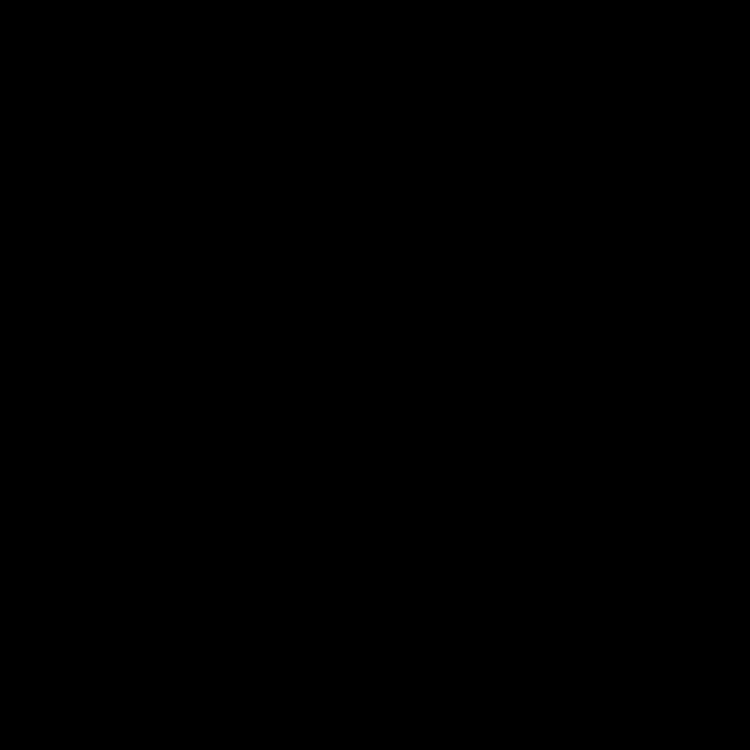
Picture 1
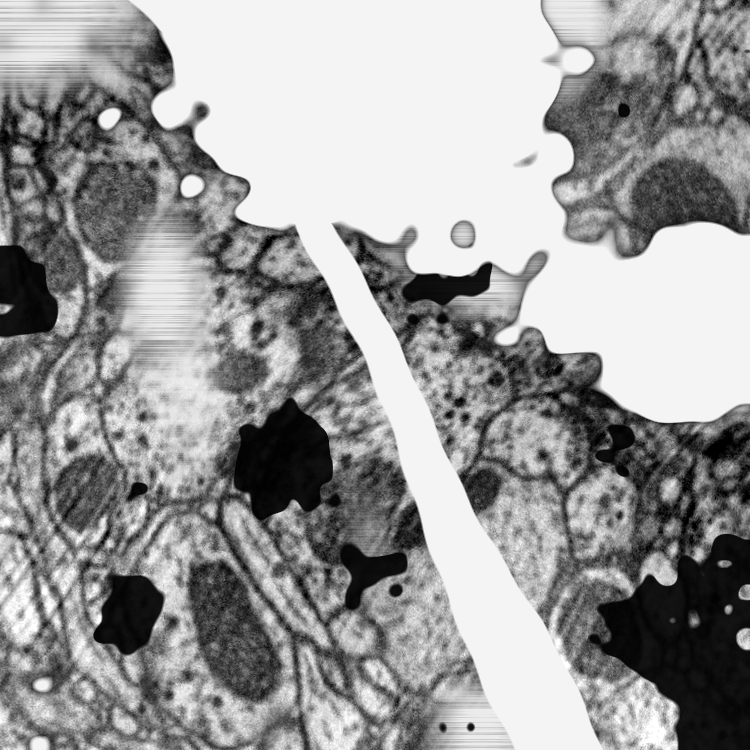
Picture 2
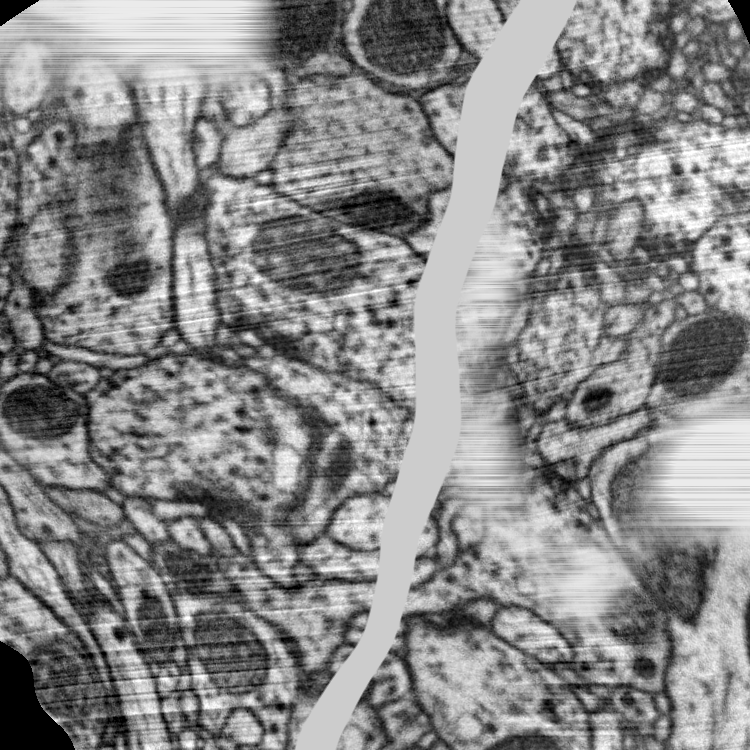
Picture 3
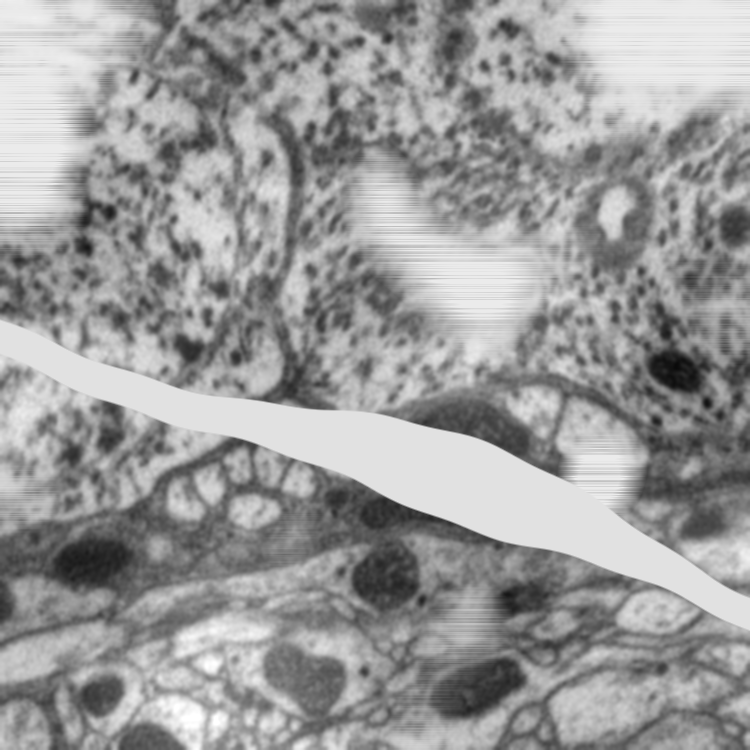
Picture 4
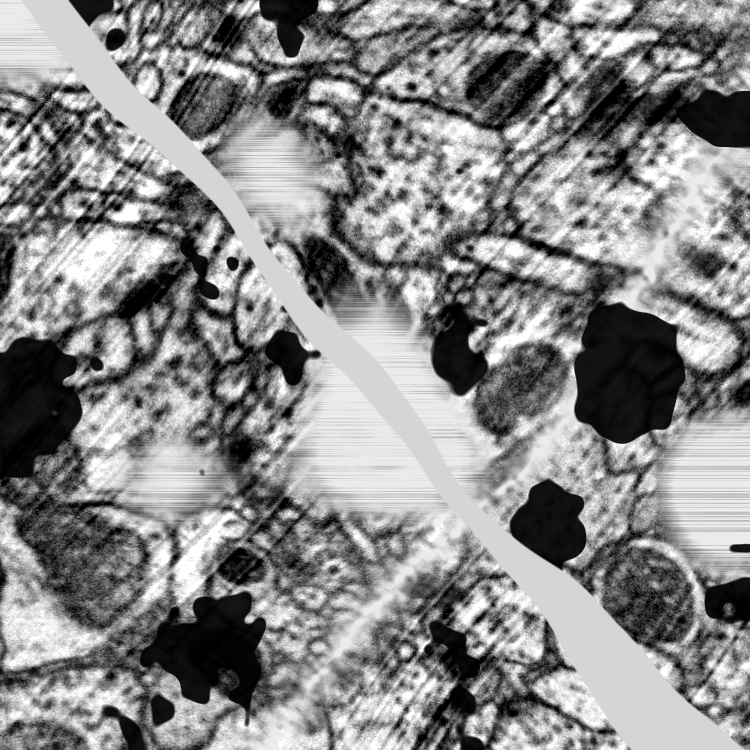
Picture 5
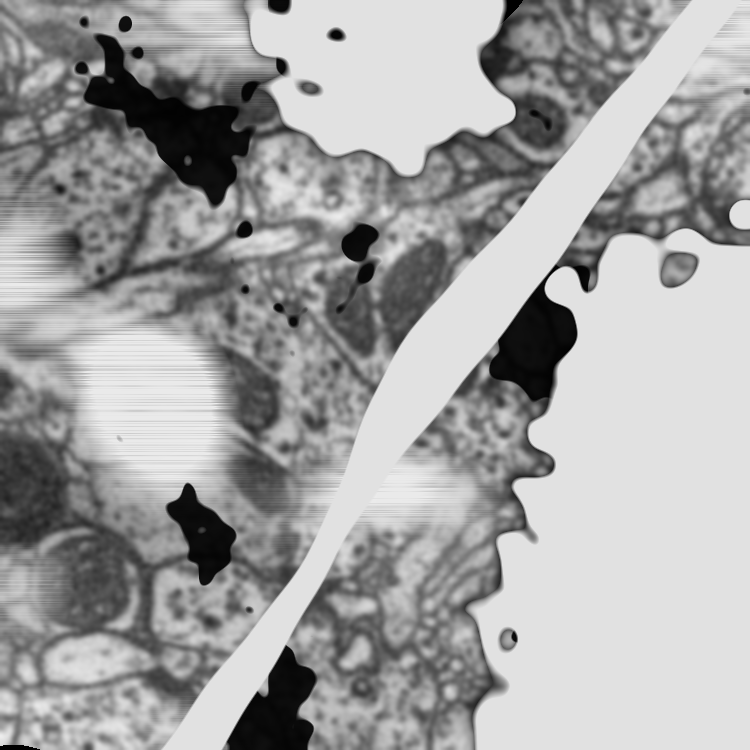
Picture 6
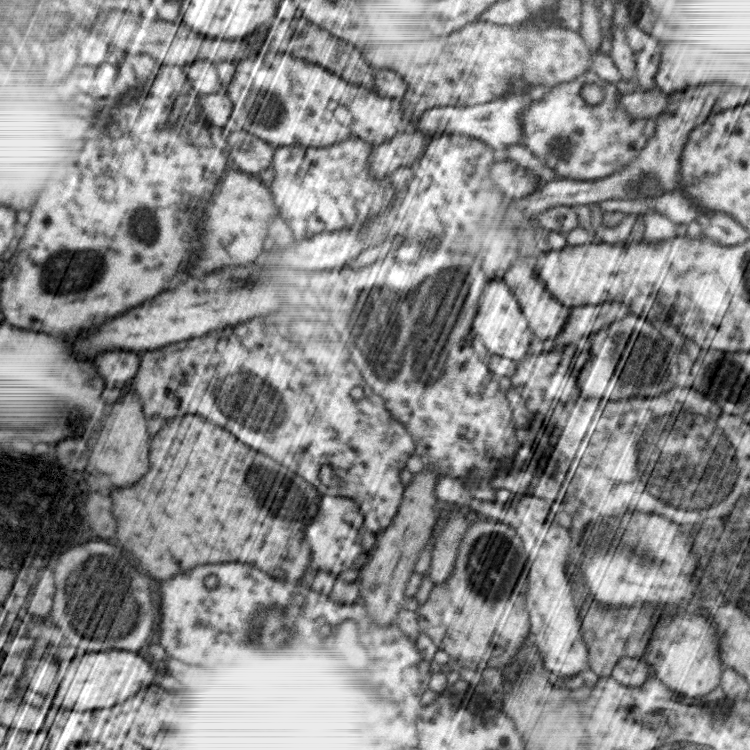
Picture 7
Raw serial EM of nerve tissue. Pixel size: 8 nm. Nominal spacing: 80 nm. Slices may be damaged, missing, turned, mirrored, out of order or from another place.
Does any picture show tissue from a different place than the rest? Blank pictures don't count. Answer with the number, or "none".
4

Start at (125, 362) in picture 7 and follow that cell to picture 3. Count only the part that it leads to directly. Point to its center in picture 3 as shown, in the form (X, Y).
(207, 145)

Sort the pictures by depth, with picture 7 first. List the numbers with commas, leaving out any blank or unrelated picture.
7, 6, 5, 3, 2

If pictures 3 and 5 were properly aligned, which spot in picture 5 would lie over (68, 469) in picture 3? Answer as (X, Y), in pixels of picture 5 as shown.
(425, 65)

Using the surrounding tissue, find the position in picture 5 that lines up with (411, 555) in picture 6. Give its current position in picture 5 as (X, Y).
(358, 553)

